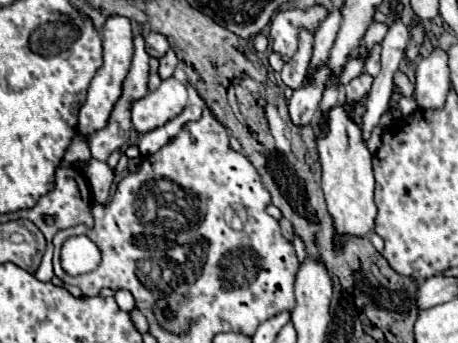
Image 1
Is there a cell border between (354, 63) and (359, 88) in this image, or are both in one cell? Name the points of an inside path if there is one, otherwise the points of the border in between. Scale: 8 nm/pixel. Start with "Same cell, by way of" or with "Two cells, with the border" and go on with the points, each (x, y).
Two cells, with the border (343, 89), (349, 82), (351, 82), (351, 80), (358, 78), (364, 72)

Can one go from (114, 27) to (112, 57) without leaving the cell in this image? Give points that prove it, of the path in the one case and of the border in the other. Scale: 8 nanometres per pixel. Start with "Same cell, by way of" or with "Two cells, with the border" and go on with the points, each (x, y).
Same cell, by way of (119, 45)

